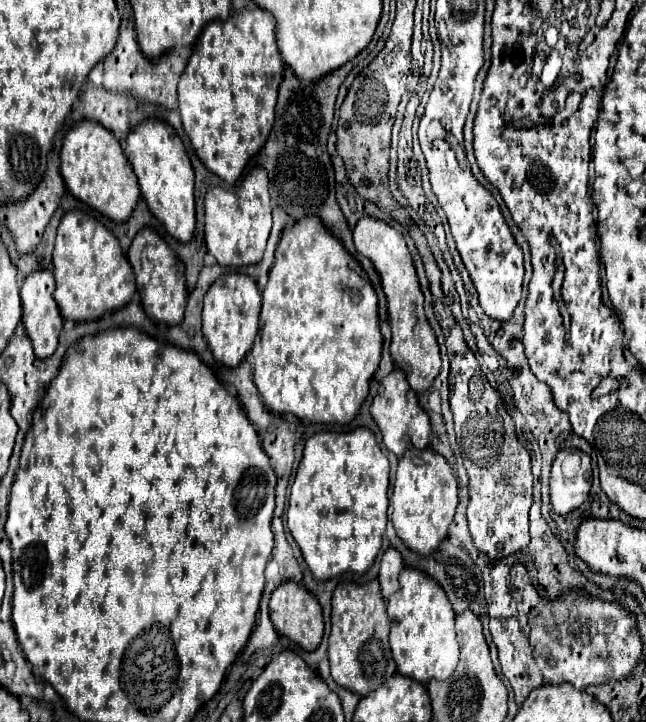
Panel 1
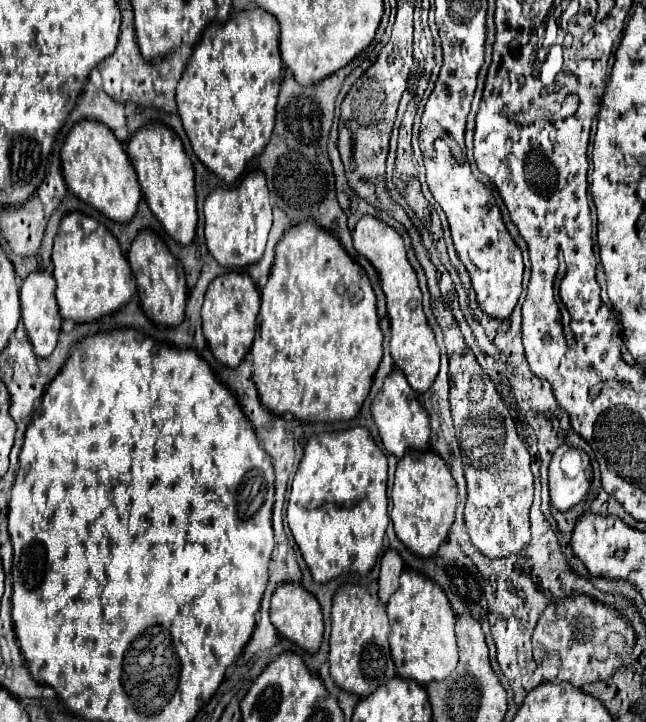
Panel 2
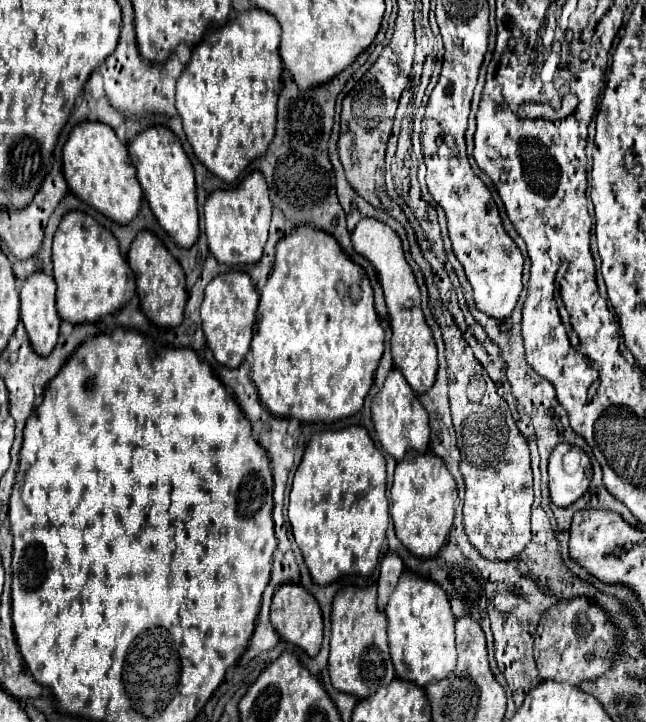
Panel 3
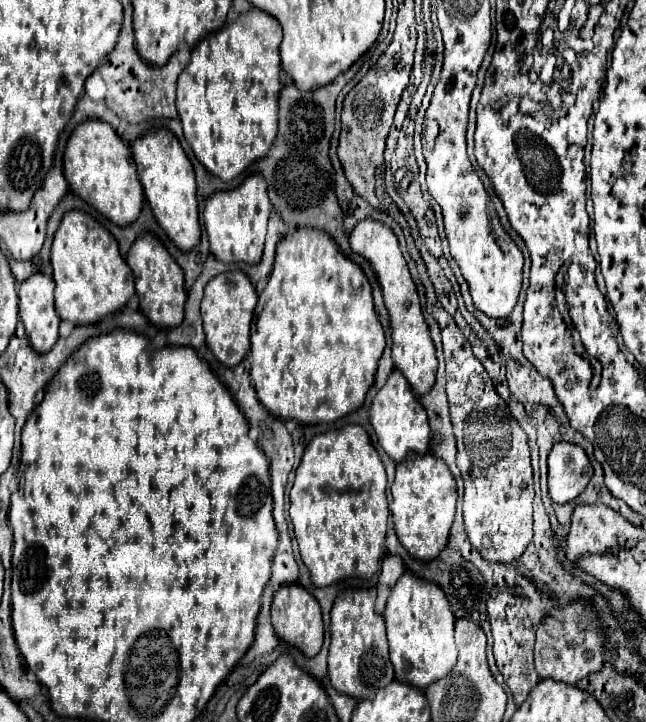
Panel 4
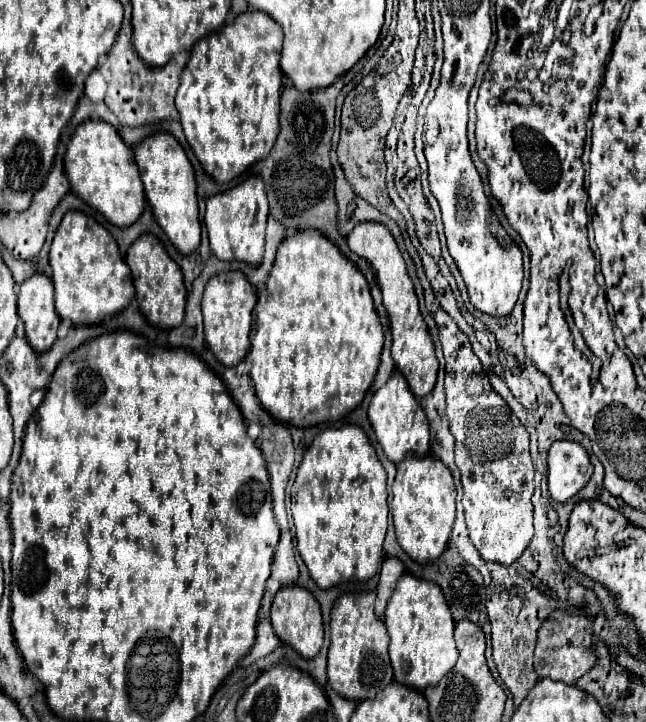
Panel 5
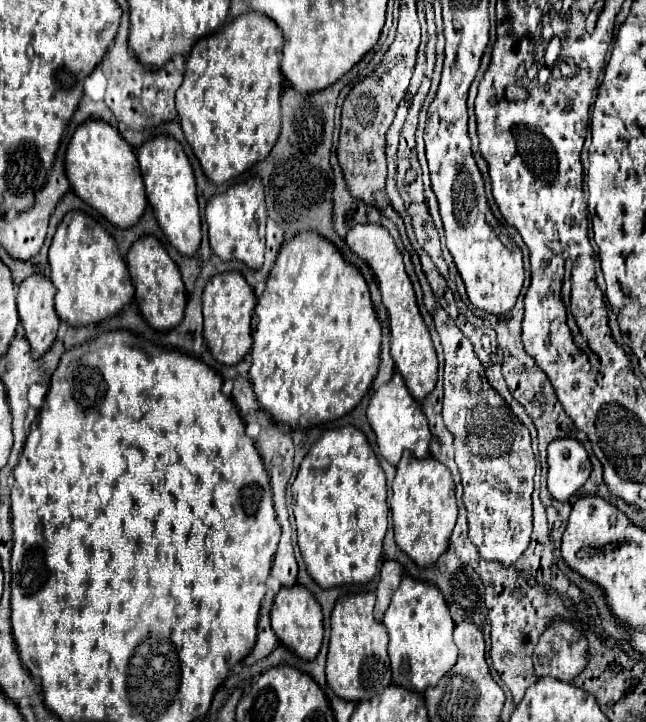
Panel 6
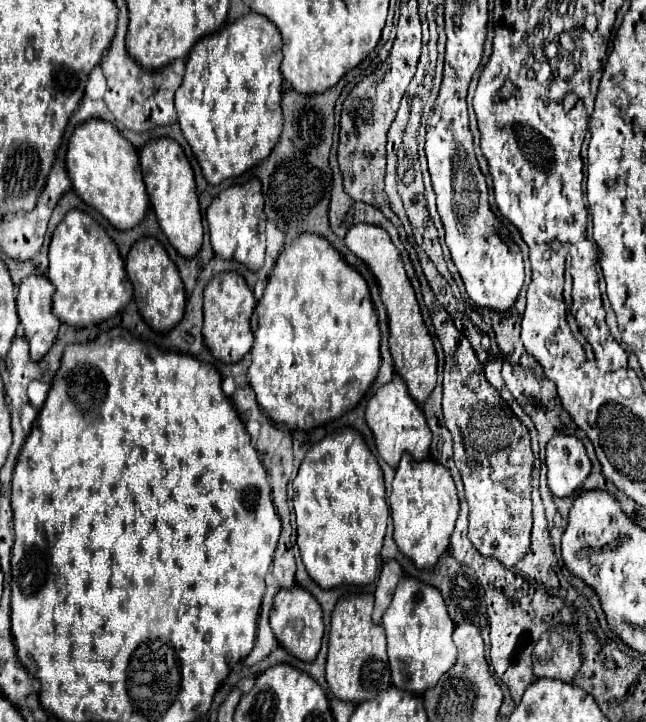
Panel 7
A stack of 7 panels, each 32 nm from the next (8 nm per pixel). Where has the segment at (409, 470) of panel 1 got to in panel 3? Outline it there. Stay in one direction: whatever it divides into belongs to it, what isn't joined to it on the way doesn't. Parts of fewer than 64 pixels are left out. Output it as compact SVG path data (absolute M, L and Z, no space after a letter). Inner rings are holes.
M408 452L402 462L396 466L394 484L390 490L392 506L390 516L396 528L398 540L420 558L436 556L436 552L444 546L452 520L454 520L454 504L458 500L458 490L452 474L448 472L442 458L426 452Z

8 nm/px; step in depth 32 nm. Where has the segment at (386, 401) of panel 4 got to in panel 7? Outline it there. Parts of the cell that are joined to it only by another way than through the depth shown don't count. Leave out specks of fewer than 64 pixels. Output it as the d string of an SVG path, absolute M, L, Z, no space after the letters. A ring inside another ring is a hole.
M396 374L388 384L380 386L376 394L368 400L366 406L366 424L374 434L376 450L388 462L392 468L398 466L404 452L408 452L414 460L428 458L428 448L432 440L432 432L426 424L426 418L422 414L422 408L414 402L414 398L408 394L408 388L404 380Z

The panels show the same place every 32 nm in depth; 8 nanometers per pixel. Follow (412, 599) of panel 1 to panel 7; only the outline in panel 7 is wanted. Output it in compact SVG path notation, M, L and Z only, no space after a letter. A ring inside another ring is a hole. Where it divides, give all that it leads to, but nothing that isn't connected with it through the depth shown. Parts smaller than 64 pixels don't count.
M402 578L396 586L392 604L384 612L382 626L386 630L386 642L388 642L388 662L390 662L390 674L392 674L392 686L400 690L408 690L412 694L422 696L428 688L434 688L436 682L444 672L448 672L456 664L456 646L452 642L454 622L448 616L448 610L444 606L444 600L440 596L440 590L432 588L430 584L424 584L416 578Z

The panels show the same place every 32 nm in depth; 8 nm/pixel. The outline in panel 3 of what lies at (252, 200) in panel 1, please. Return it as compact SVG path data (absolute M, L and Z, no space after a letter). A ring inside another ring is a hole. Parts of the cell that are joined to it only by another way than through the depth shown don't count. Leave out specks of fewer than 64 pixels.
M252 172L232 190L212 192L204 204L204 218L206 238L214 258L222 264L256 264L262 258L270 216L272 204L268 198L268 186L260 172Z

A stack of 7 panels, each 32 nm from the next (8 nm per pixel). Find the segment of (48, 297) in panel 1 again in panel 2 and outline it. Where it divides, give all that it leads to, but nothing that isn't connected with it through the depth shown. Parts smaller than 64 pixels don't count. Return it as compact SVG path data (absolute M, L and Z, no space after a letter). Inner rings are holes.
M32 272L20 288L22 322L36 356L48 358L56 348L62 318L54 298L56 282L48 272Z

